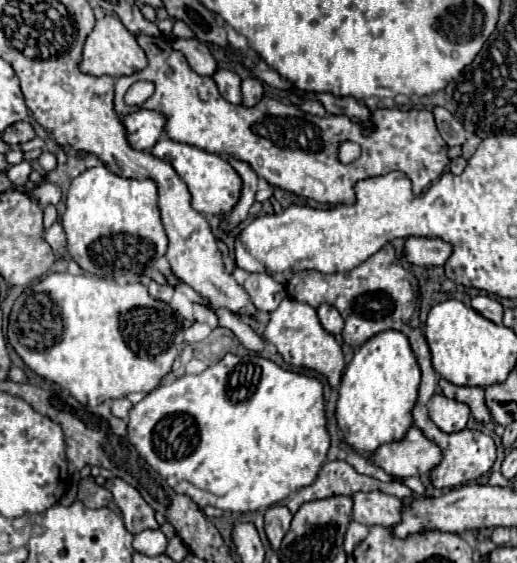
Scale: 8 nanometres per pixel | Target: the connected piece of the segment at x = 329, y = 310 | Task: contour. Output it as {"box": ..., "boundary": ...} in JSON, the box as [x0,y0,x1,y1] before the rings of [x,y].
{"box":[316,304,344,334],"boundary":[[[320,304],[316,312],[318,312],[320,324],[322,324],[322,328],[324,328],[326,332],[330,332],[330,334],[340,334],[340,332],[342,332],[344,320],[342,320],[340,312],[338,312],[334,306],[330,306],[330,304]]]}

